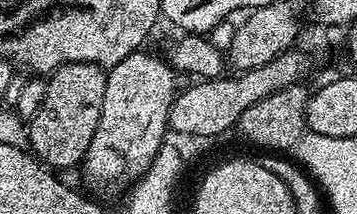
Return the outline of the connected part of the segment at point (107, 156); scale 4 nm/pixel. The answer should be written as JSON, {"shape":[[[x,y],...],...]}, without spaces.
{"shape":[[[139,52],[137,54],[129,54],[120,60],[120,64],[109,67],[106,70],[106,83],[104,84],[104,108],[100,108],[100,124],[96,128],[96,136],[92,136],[92,144],[88,144],[88,152],[86,157],[82,159],[80,166],[81,169],[86,169],[86,174],[95,182],[98,186],[111,186],[114,190],[125,191],[130,188],[134,183],[145,176],[148,172],[149,166],[152,164],[153,160],[156,158],[156,154],[160,152],[160,148],[164,143],[164,139],[168,134],[168,127],[170,125],[170,109],[174,103],[176,95],[179,93],[180,85],[174,77],[176,77],[176,71],[173,66],[170,65],[169,61],[165,57],[157,58],[154,54],[146,54],[147,52]]]}

